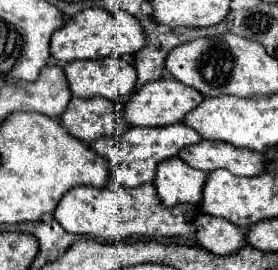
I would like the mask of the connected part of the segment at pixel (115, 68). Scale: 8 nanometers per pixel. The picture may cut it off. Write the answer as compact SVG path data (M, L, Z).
M121 57L93 61L73 61L65 65L67 85L73 97L105 97L111 101L127 99L135 89L135 67Z

